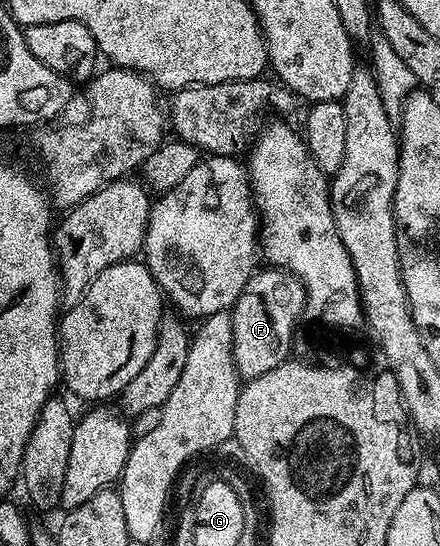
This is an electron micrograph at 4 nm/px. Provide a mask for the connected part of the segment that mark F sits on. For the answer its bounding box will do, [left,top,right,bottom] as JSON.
[231,268,305,379]

